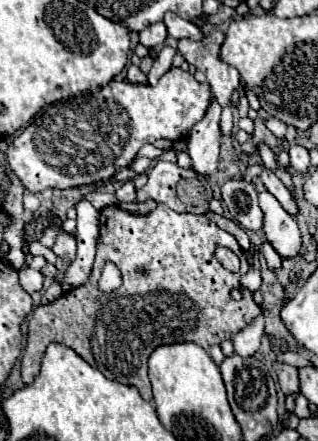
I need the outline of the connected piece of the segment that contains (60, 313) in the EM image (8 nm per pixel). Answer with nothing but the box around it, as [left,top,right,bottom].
[22,204,262,400]

